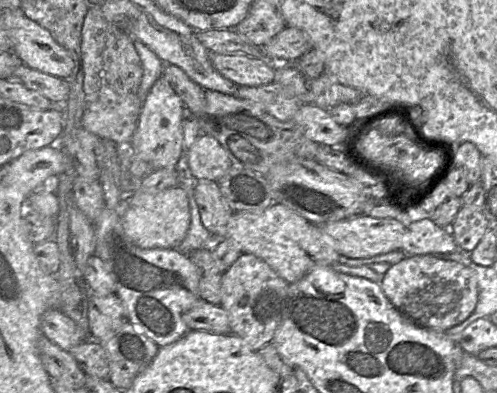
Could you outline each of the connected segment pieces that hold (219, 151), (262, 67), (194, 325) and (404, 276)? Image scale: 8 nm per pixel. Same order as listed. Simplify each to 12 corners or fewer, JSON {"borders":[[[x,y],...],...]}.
{"borders":[[[211,136],[198,138],[185,155],[196,181],[218,182],[232,167]],[[211,54],[214,68],[238,86],[275,81],[279,61]],[[199,299],[184,314],[189,330],[231,333],[226,310]],[[407,255],[380,287],[417,324],[445,332],[478,302],[475,273]]]}

